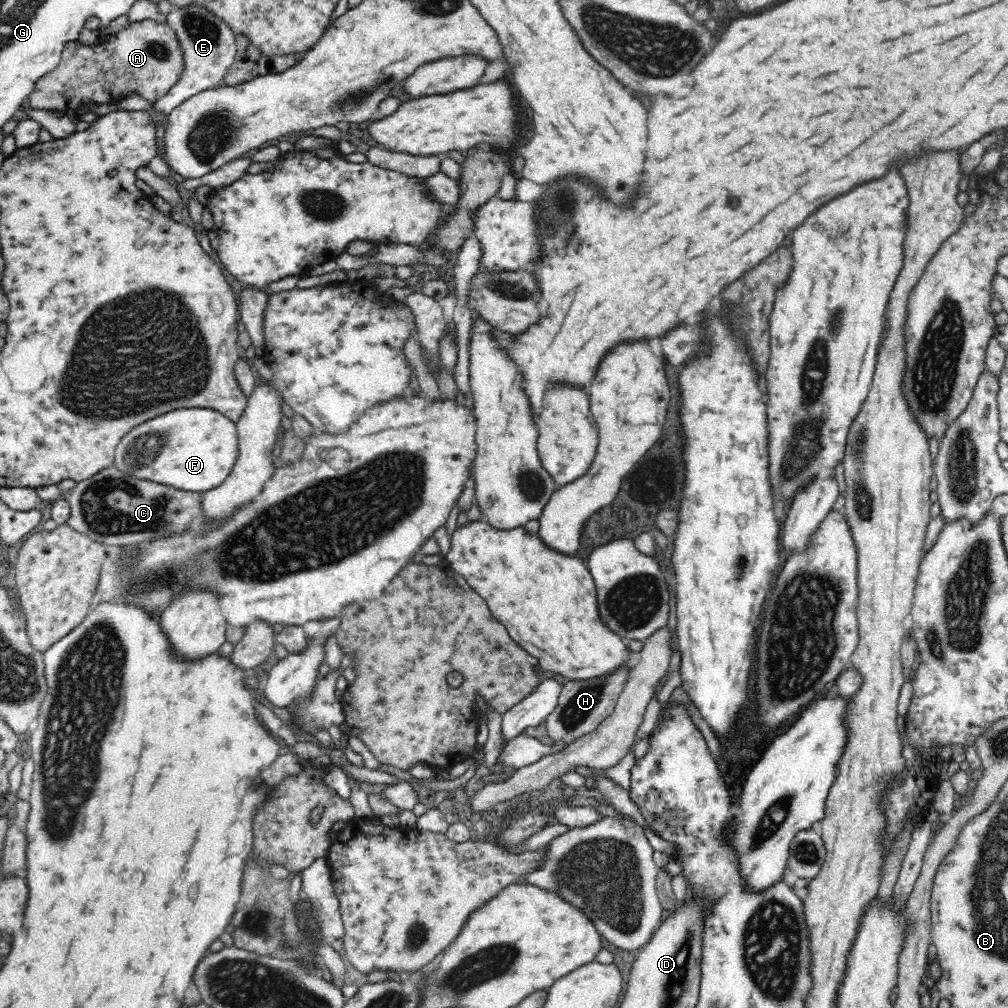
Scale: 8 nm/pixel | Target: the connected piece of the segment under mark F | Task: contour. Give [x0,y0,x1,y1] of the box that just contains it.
[113,407,238,492]

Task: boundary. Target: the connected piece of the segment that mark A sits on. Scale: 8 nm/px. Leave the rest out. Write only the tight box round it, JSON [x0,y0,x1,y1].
[28,19,182,117]

